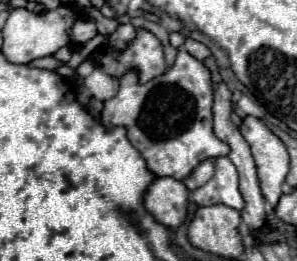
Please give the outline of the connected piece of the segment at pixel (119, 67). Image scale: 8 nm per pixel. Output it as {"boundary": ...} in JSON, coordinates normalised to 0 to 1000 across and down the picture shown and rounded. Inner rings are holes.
{"boundary":[[[461,107],[461,138],[428,161],[414,192],[354,176],[333,184],[327,207],[320,253],[380,299],[414,299],[428,276],[461,276],[468,314],[488,322],[562,268],[542,153],[488,107]]]}

